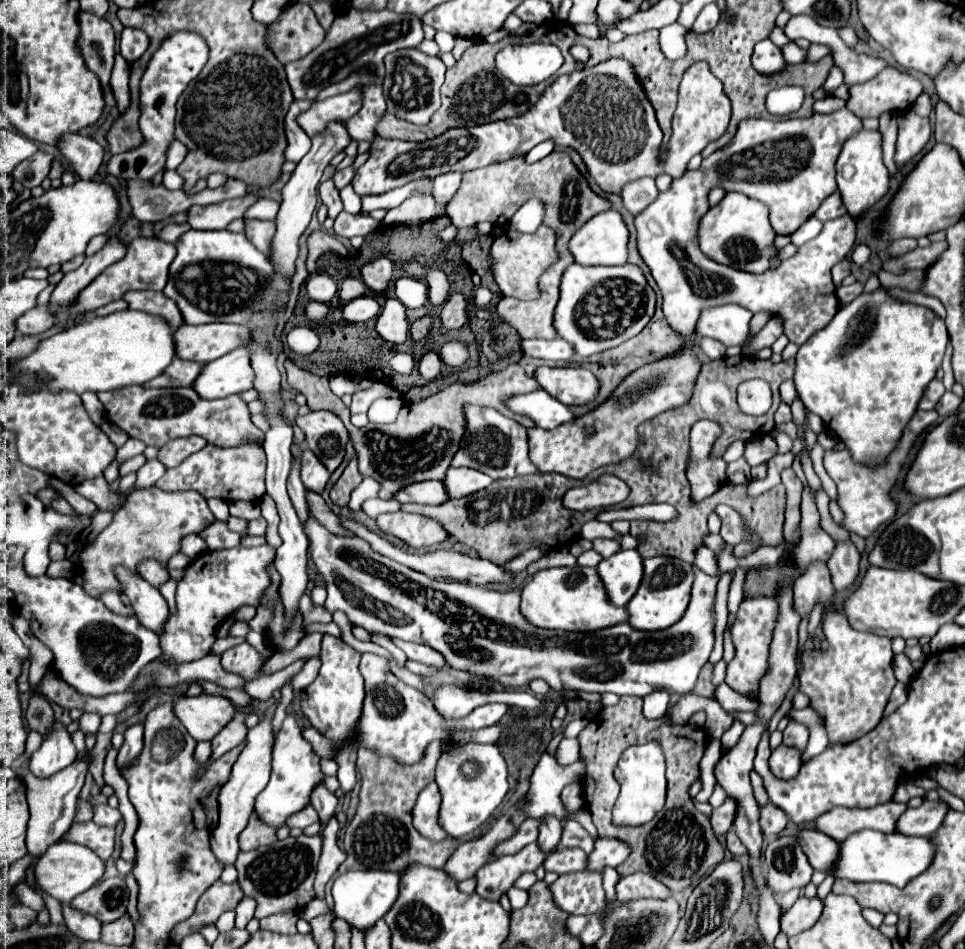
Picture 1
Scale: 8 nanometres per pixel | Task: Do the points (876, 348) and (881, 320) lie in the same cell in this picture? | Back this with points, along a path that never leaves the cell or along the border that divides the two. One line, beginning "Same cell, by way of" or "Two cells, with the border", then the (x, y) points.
Same cell, by way of (881, 334)

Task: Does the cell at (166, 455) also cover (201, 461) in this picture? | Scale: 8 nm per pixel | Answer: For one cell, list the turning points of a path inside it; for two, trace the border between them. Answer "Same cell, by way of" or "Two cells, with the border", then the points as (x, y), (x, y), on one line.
Two cells, with the border (167, 469), (179, 466), (184, 460), (186, 460), (186, 458), (188, 458), (188, 456), (194, 455), (196, 452), (202, 451), (207, 446), (207, 444)

